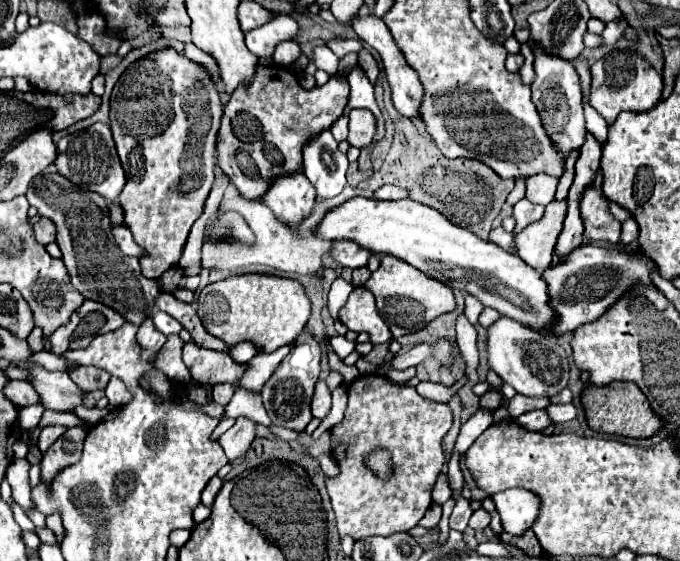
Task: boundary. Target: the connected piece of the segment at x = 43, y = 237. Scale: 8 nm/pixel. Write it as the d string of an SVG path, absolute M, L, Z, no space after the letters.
M40 218L40 222L34 224L34 236L42 246L46 246L50 242L56 242L56 226L54 226L54 222L48 220L48 218Z

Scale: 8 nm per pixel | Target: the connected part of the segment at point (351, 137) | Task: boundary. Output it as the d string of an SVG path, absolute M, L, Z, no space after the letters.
M366 108L354 109L349 115L348 144L356 148L366 148L372 144L376 134L376 118Z

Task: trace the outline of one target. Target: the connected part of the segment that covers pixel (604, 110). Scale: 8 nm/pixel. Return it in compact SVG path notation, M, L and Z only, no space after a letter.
M612 50L596 64L592 64L592 88L590 88L590 104L598 110L598 114L612 124L622 110L646 112L650 110L662 96L662 78L648 64L648 60L632 50Z

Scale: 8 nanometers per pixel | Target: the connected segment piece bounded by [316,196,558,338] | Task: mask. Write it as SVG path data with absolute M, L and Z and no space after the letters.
M356 196L328 210L316 226L316 234L322 240L352 240L374 254L396 256L426 276L476 296L484 306L498 310L502 316L508 316L538 334L556 338L552 328L558 316L550 306L548 286L540 272L530 268L516 254L506 252L492 242L480 240L470 230L454 226L434 208L418 204L410 198L384 202Z

